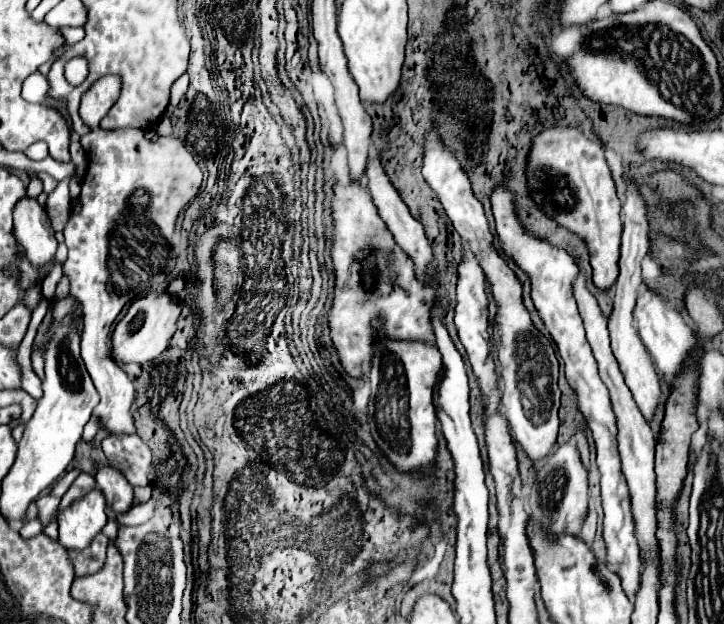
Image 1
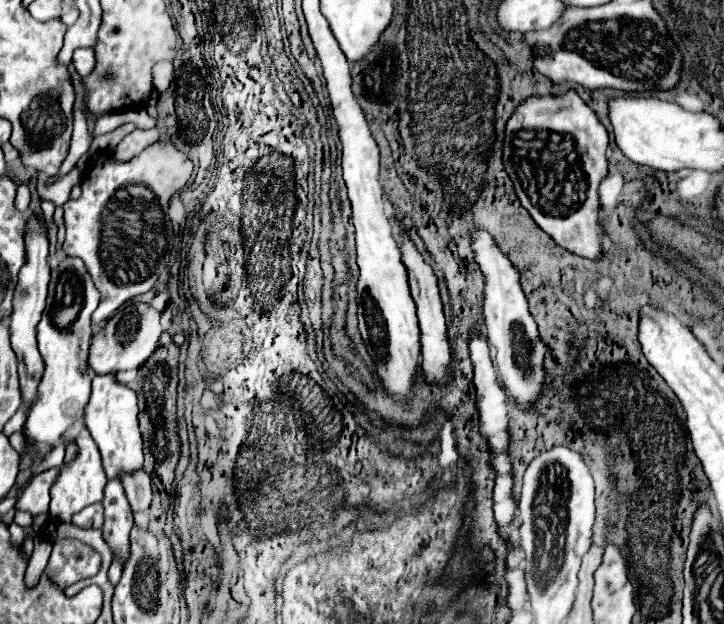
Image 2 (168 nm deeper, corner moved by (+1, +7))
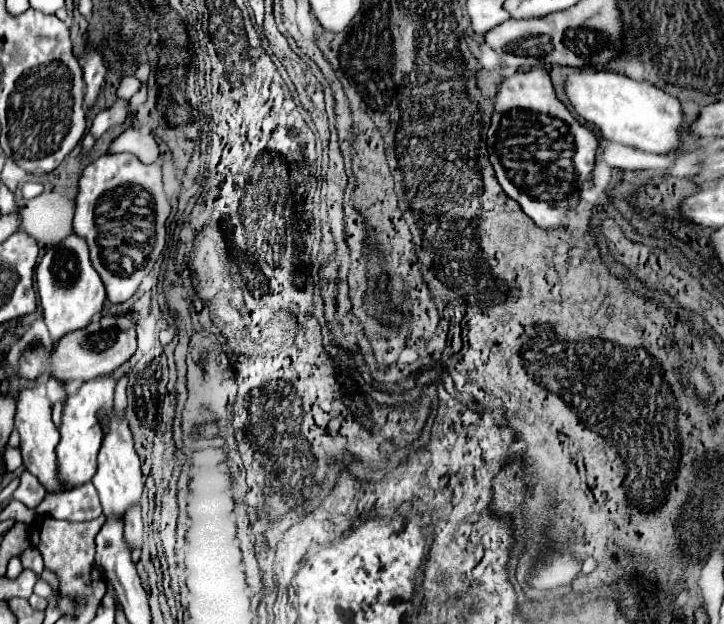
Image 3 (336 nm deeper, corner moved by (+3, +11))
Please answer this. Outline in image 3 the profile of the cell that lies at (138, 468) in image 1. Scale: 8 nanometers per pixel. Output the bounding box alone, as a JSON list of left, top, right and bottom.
[123,508,143,550]

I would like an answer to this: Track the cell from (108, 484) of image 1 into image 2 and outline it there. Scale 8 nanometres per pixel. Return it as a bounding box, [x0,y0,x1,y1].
[103,478,133,562]

